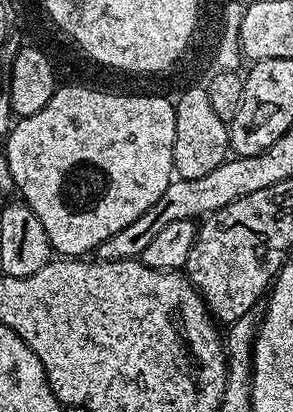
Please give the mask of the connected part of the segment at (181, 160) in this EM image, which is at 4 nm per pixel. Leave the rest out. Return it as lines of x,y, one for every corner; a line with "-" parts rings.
187,88
177,95
175,108
175,138
173,173
182,180
202,178
227,159
230,145
227,123
218,117
210,104
207,90

